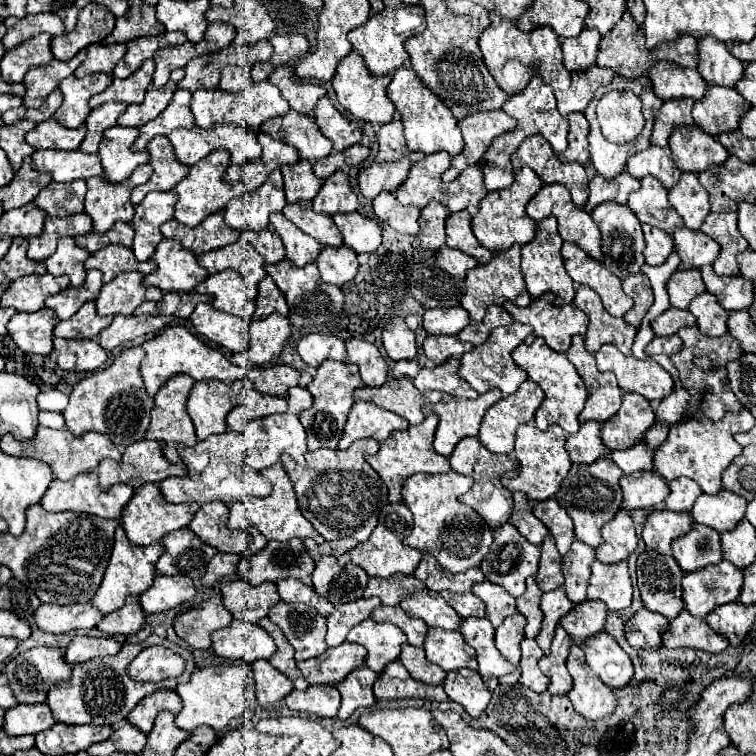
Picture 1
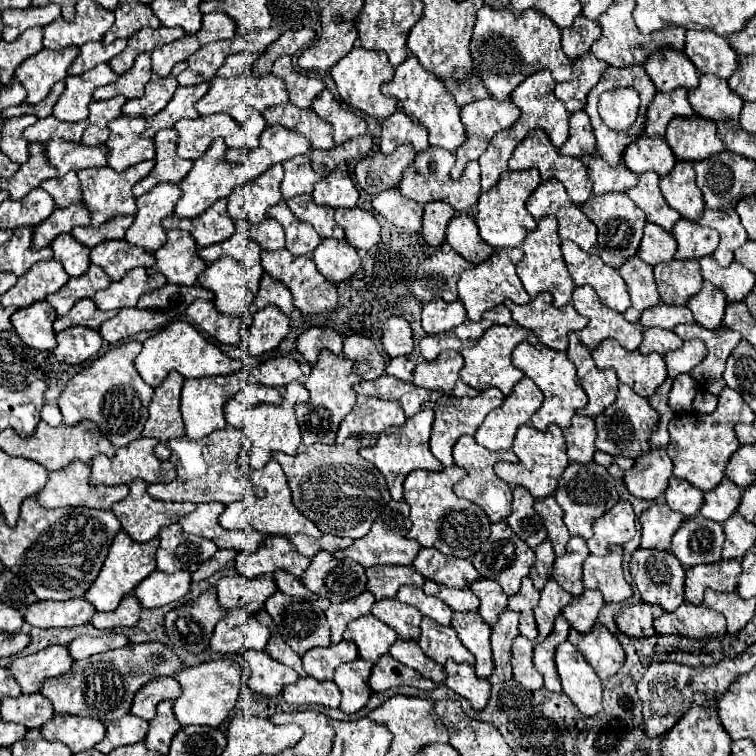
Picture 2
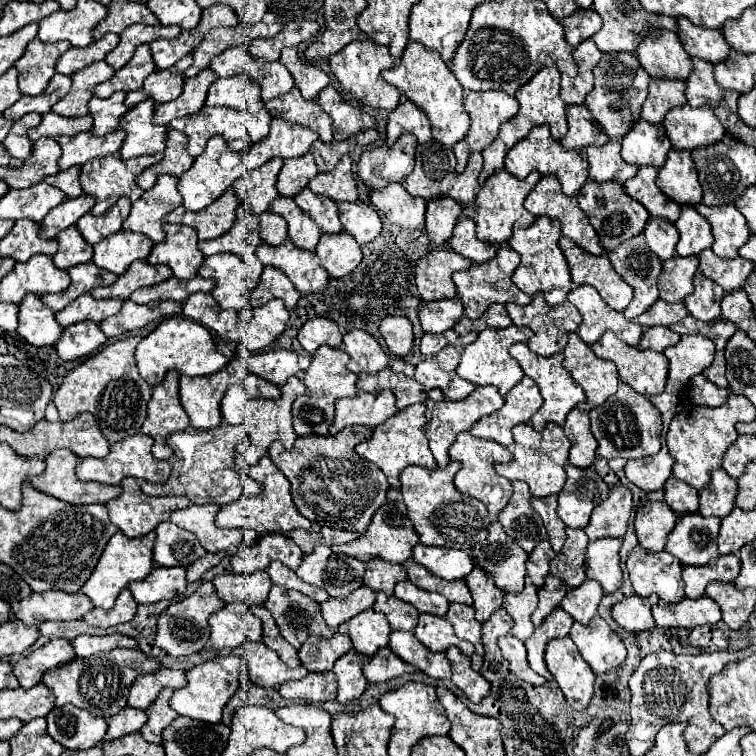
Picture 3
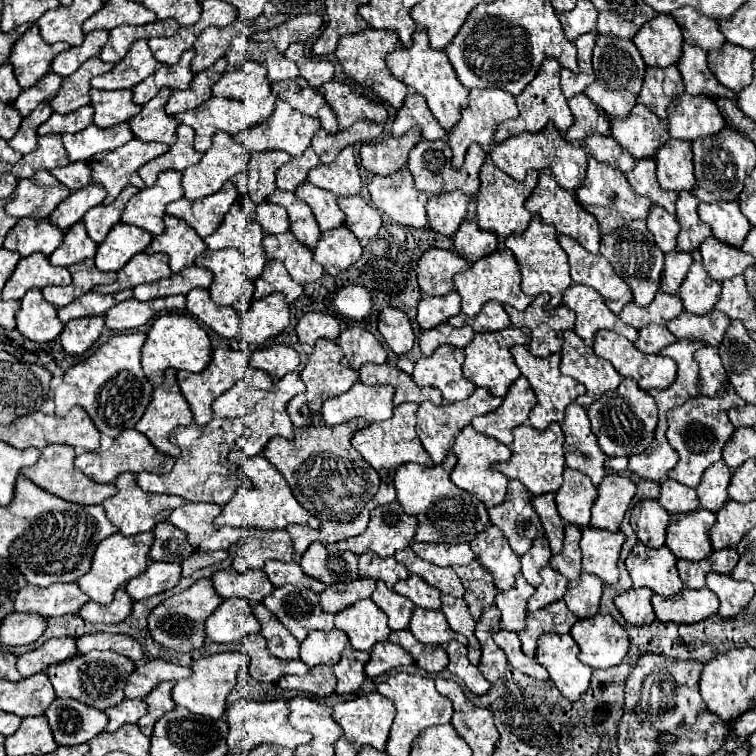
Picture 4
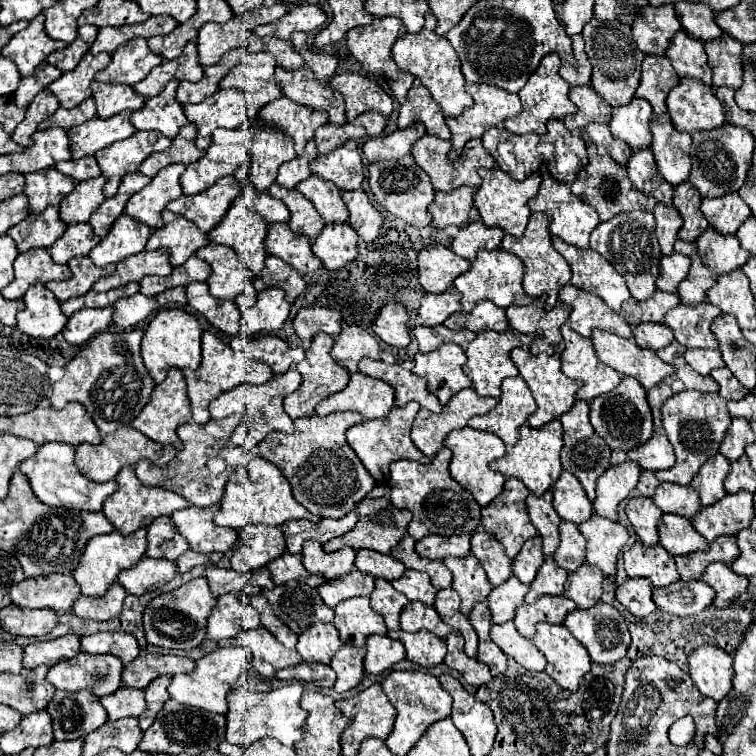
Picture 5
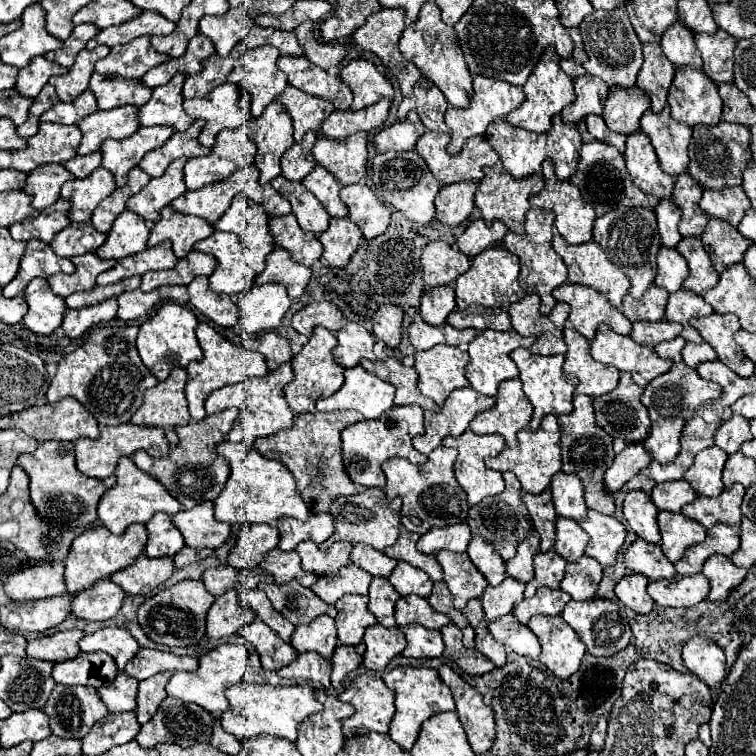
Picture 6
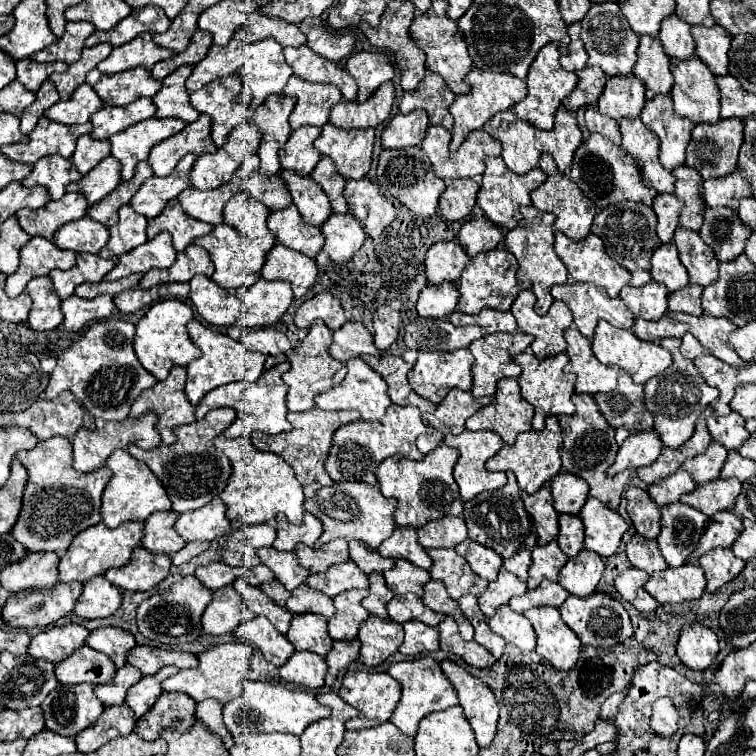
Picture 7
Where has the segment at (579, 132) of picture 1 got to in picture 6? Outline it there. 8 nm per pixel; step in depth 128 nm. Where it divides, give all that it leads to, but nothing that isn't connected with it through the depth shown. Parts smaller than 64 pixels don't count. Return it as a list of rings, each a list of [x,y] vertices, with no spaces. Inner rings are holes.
[[[584,74],[574,78],[574,90],[576,100],[562,110],[562,118],[568,120],[568,124],[576,124],[588,114],[602,114],[608,94],[608,84],[604,84],[604,80],[596,80],[596,76]]]

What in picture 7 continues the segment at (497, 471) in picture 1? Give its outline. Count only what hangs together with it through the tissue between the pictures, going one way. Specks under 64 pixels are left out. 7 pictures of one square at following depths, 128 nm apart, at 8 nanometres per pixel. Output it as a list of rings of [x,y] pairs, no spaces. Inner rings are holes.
[[[464,430],[462,434],[454,436],[454,434],[448,434],[444,438],[444,444],[450,446],[450,448],[456,448],[460,450],[460,458],[458,458],[458,464],[454,466],[454,480],[460,488],[460,496],[462,500],[472,500],[476,494],[484,492],[484,490],[498,490],[506,484],[506,474],[504,472],[488,472],[484,468],[486,460],[492,458],[502,446],[504,442],[500,440],[500,436],[496,436],[496,432],[490,432],[490,430],[480,430],[480,432],[470,432],[470,430]]]

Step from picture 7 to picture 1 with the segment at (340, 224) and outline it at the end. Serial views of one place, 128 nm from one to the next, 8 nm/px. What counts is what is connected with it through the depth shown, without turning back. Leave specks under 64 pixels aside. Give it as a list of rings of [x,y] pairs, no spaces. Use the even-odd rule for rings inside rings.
[[[324,246],[316,258],[316,266],[322,274],[322,280],[336,286],[350,282],[358,272],[356,252],[352,252],[352,248],[346,246],[338,246],[338,248]]]

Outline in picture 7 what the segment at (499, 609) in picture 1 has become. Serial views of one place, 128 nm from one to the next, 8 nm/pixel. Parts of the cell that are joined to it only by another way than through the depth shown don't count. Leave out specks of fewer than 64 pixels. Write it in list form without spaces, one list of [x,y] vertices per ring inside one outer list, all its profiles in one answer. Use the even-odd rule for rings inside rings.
[[[436,548],[436,550],[426,550],[426,552],[432,558],[430,576],[444,582],[452,600],[458,600],[462,594],[480,596],[484,588],[488,586],[488,580],[474,574],[470,564],[462,556],[458,556],[454,550]]]

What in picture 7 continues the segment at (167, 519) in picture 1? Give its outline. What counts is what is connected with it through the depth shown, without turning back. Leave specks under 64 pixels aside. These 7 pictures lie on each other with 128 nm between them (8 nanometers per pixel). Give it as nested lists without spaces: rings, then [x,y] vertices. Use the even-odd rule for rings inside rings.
[[[128,450],[112,452],[112,456],[106,460],[106,466],[112,470],[110,484],[104,488],[104,494],[102,494],[102,522],[108,528],[116,528],[128,520],[142,522],[156,510],[170,510],[172,504],[162,484],[158,482],[158,478],[152,474],[152,470],[144,462],[130,456]]]

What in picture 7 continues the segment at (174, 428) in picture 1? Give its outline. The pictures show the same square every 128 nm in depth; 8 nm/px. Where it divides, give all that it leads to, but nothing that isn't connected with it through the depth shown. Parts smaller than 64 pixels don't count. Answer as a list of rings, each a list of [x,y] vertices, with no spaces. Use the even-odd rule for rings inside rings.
[[[174,366],[166,380],[156,382],[156,386],[146,388],[138,400],[132,404],[130,416],[138,418],[146,412],[156,412],[160,416],[158,420],[158,432],[164,440],[172,440],[172,428],[180,424],[192,424],[194,422],[194,406],[188,402],[184,394],[186,384],[186,368]]]

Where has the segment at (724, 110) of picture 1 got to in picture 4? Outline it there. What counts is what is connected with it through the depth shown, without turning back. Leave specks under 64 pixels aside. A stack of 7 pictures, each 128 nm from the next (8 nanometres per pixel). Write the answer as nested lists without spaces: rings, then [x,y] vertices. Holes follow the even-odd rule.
[[[684,42],[682,56],[676,68],[682,74],[682,82],[688,94],[694,94],[694,96],[702,94],[702,96],[712,96],[712,98],[720,98],[720,96],[734,98],[736,96],[732,90],[718,84],[718,80],[712,76],[708,62],[706,62],[706,52],[702,48],[696,48]]]

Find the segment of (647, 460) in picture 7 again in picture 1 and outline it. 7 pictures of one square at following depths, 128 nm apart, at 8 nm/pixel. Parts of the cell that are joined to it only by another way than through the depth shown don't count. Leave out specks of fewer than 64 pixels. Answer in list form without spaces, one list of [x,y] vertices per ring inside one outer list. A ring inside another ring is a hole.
[[[624,508],[618,510],[616,518],[612,518],[608,524],[604,524],[602,538],[604,538],[604,542],[600,544],[600,548],[596,548],[596,558],[600,562],[614,564],[614,562],[626,560],[638,544],[630,512]]]

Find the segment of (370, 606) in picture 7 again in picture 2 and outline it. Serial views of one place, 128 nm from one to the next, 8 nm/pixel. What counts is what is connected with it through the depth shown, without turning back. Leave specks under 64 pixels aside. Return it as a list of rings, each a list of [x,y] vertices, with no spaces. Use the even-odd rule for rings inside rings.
[[[388,598],[388,600],[378,600],[372,606],[372,614],[376,618],[380,618],[384,624],[388,624],[390,628],[396,630],[396,634],[404,640],[418,640],[420,638],[420,622],[422,622],[422,614],[396,600],[396,598]]]

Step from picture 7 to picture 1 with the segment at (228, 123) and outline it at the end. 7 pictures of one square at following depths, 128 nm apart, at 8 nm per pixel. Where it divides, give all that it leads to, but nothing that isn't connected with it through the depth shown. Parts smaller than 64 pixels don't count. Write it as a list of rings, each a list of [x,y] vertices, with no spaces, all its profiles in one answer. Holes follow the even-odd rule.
[[[214,124],[214,128],[194,126],[190,130],[188,128],[176,128],[176,132],[170,132],[168,138],[174,146],[176,158],[186,166],[196,164],[198,160],[202,160],[204,156],[208,156],[212,150],[218,150],[218,148],[226,148],[230,152],[230,162],[238,164],[238,166],[246,164],[248,160],[256,160],[260,156],[260,144],[256,142],[256,138],[252,138],[244,128],[234,126],[234,124]]]

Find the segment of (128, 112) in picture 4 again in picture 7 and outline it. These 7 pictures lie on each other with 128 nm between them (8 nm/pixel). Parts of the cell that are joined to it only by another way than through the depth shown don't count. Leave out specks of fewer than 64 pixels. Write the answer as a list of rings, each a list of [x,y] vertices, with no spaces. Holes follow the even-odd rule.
[[[148,68],[124,70],[120,74],[102,74],[100,70],[92,70],[86,76],[86,82],[96,90],[106,106],[124,106],[140,96],[152,98],[160,88],[160,82],[150,76]]]

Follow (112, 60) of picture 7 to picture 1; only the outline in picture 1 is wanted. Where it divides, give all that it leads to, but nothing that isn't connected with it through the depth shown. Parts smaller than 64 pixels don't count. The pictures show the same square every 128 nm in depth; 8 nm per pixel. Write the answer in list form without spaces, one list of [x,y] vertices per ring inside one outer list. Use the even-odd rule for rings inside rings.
[[[144,60],[142,66],[128,78],[120,80],[114,78],[114,82],[102,92],[92,96],[90,100],[90,108],[96,108],[104,102],[126,102],[126,104],[140,104],[140,100],[144,100],[146,88],[152,82],[152,74],[154,74],[154,60]]]

